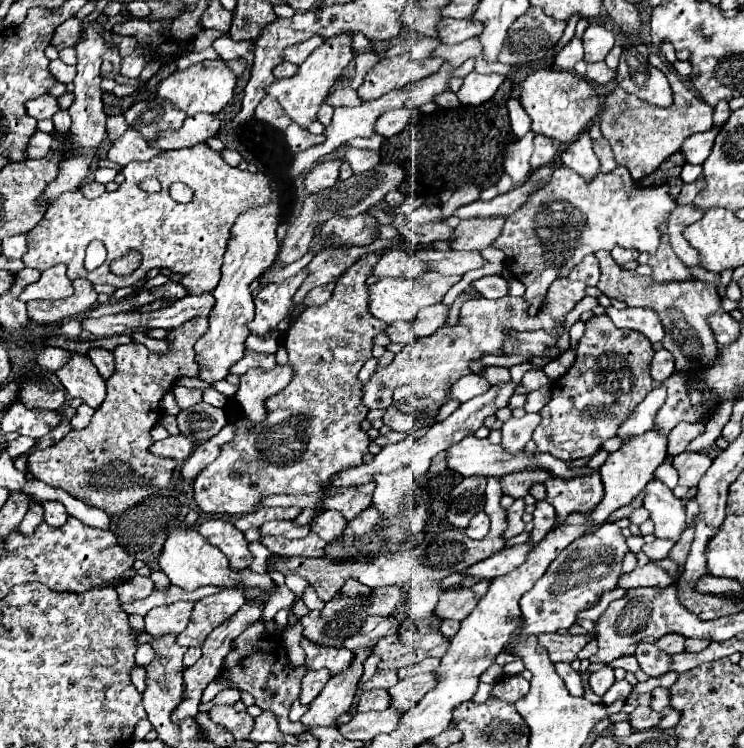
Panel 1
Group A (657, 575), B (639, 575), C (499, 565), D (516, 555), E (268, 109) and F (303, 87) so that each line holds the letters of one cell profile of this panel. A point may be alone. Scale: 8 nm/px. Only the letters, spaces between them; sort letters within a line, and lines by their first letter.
A B
C D
E
F

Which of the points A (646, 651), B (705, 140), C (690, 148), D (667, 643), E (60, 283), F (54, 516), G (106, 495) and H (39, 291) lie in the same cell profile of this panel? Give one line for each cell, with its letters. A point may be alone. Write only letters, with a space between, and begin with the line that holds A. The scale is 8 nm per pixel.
A
B C
D
E H
F
G

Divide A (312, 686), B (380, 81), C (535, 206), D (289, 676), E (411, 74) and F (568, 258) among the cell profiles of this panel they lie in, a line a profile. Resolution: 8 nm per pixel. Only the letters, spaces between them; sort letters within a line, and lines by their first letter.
A
B E
C F
D

